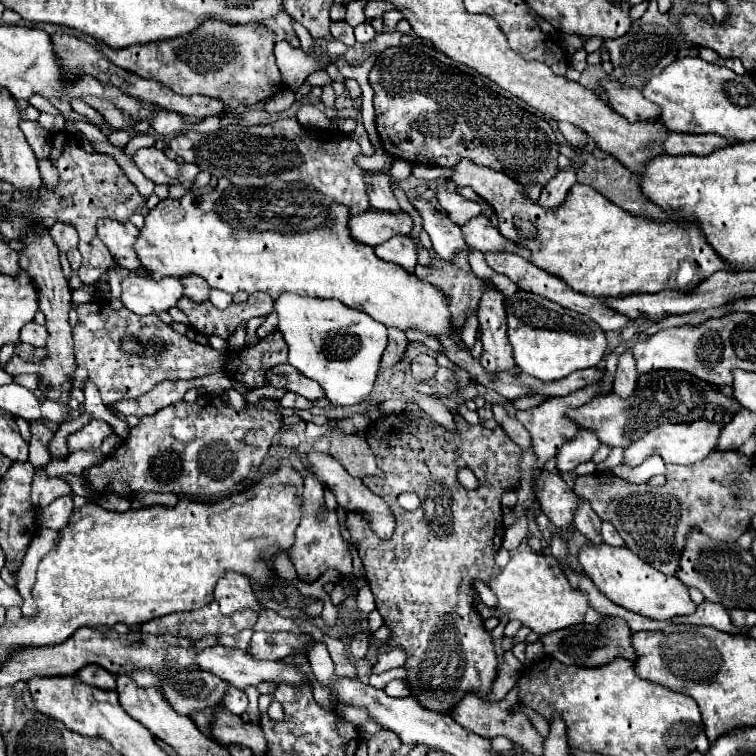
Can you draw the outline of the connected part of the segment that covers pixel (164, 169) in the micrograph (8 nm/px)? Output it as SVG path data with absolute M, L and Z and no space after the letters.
M156 147L138 149L134 155L134 163L150 181L164 185L186 183L198 175L198 165L170 161L164 151L158 151Z

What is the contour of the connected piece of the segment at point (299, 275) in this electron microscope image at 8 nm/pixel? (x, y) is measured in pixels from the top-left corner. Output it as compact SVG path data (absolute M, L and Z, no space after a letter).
M274 181L264 187L228 187L224 193L186 193L184 197L160 201L146 215L144 229L136 239L134 249L152 279L194 273L204 277L212 289L222 289L226 293L264 291L276 299L280 293L290 291L322 299L340 299L348 307L368 313L386 327L398 327L404 331L414 327L422 333L434 335L452 333L444 295L416 275L404 273L402 267L378 259L374 247L356 243L348 235L346 225L350 215L346 207L320 195L310 185Z

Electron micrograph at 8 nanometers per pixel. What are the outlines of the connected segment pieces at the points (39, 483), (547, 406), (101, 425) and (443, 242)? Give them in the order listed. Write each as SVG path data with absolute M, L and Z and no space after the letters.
M36 471L34 483L32 483L32 503L36 507L46 507L56 497L70 495L74 501L75 508L81 508L92 502L92 499L78 496L73 493L72 487L58 477L46 477L42 471Z
M600 379L600 381L592 383L592 385L586 385L584 389L578 389L576 393L566 395L566 397L550 397L550 399L546 399L544 403L540 403L540 405L534 407L534 409L516 411L516 417L518 417L518 421L528 429L528 433L530 433L530 437L532 437L534 453L538 455L538 461L536 461L536 465L534 465L532 469L536 469L536 471L538 471L538 469L544 469L544 463L546 463L550 457L554 457L554 455L558 453L558 449L562 447L562 441L564 441L564 439L572 439L572 437L580 431L580 427L578 427L572 419L568 419L566 411L568 411L570 407L582 407L582 405L586 405L592 397L602 395L602 387L604 387L604 381Z
M92 419L88 425L84 425L78 433L72 433L68 437L68 451L96 451L100 449L104 437L110 433L110 425L106 421Z
M416 199L412 205L420 211L424 229L428 231L432 239L432 247L440 259L452 261L452 257L460 251L466 251L468 255L472 255L474 249L464 241L460 225L456 225L446 213L438 211L436 207L432 207L432 203L424 199Z

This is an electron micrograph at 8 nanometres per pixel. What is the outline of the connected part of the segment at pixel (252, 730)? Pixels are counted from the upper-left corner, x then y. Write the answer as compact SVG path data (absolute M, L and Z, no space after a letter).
M224 707L216 713L212 737L224 745L236 743L236 745L250 747L254 751L254 755L266 755L268 753L268 741L264 737L264 731L260 729L260 725L244 723L242 717L232 715Z

